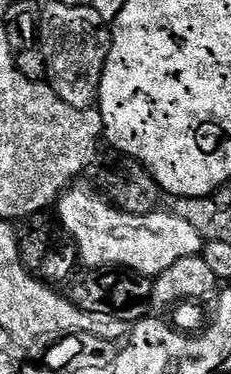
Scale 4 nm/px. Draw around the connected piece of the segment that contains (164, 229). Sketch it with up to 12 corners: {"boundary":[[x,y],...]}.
{"boundary":[[90,182],[59,196],[84,268],[156,277],[202,252],[170,210],[125,213]]}

